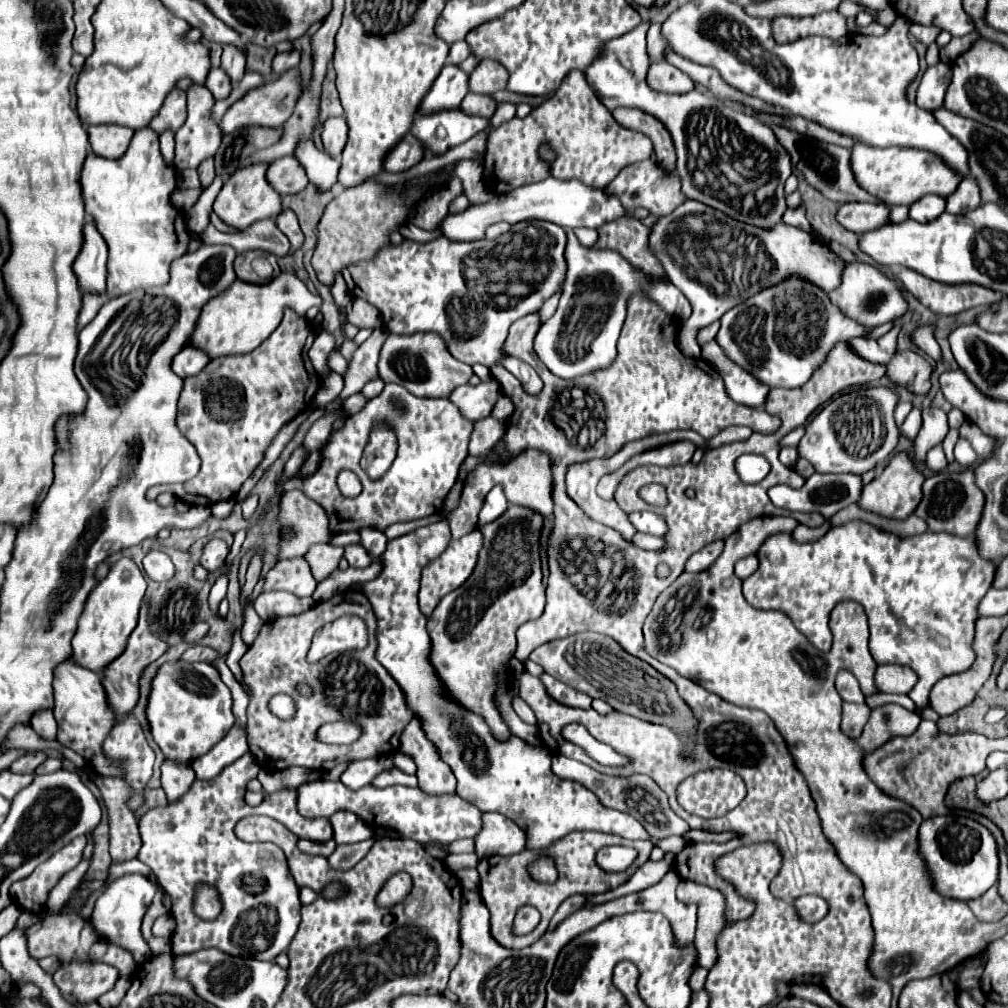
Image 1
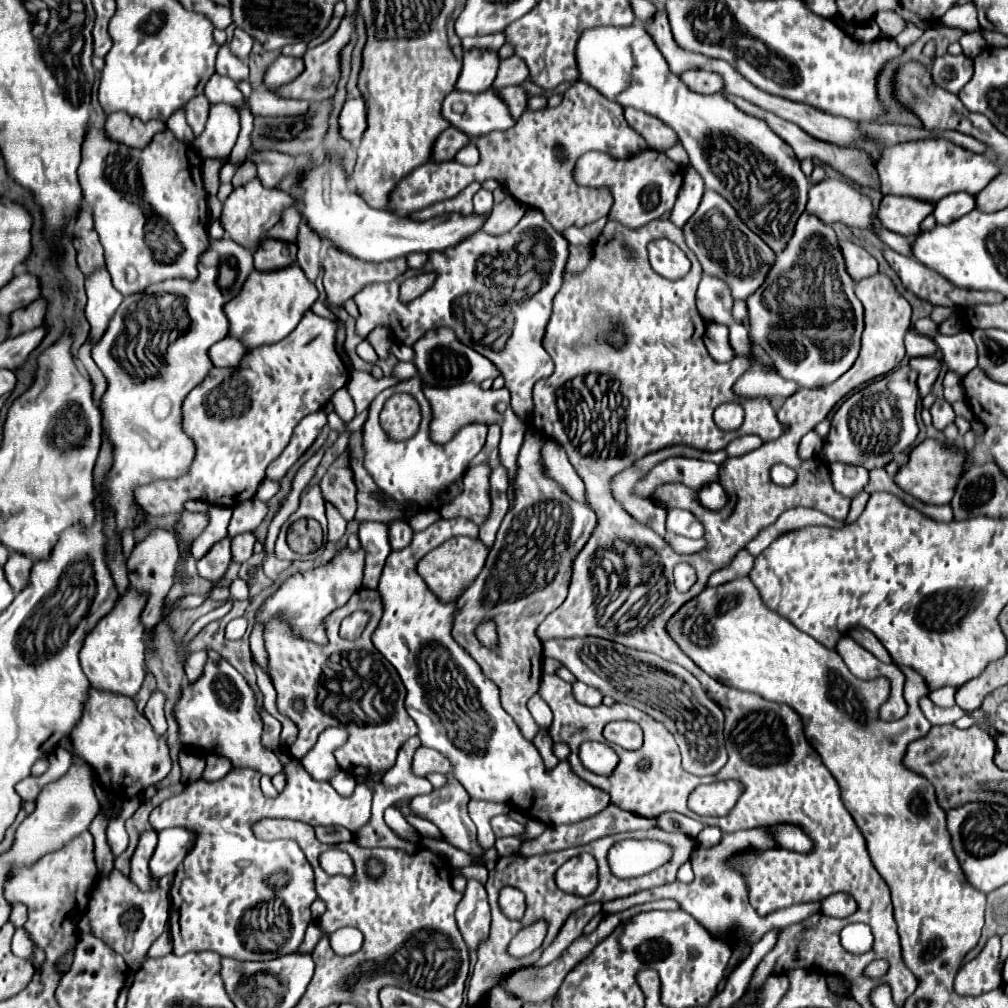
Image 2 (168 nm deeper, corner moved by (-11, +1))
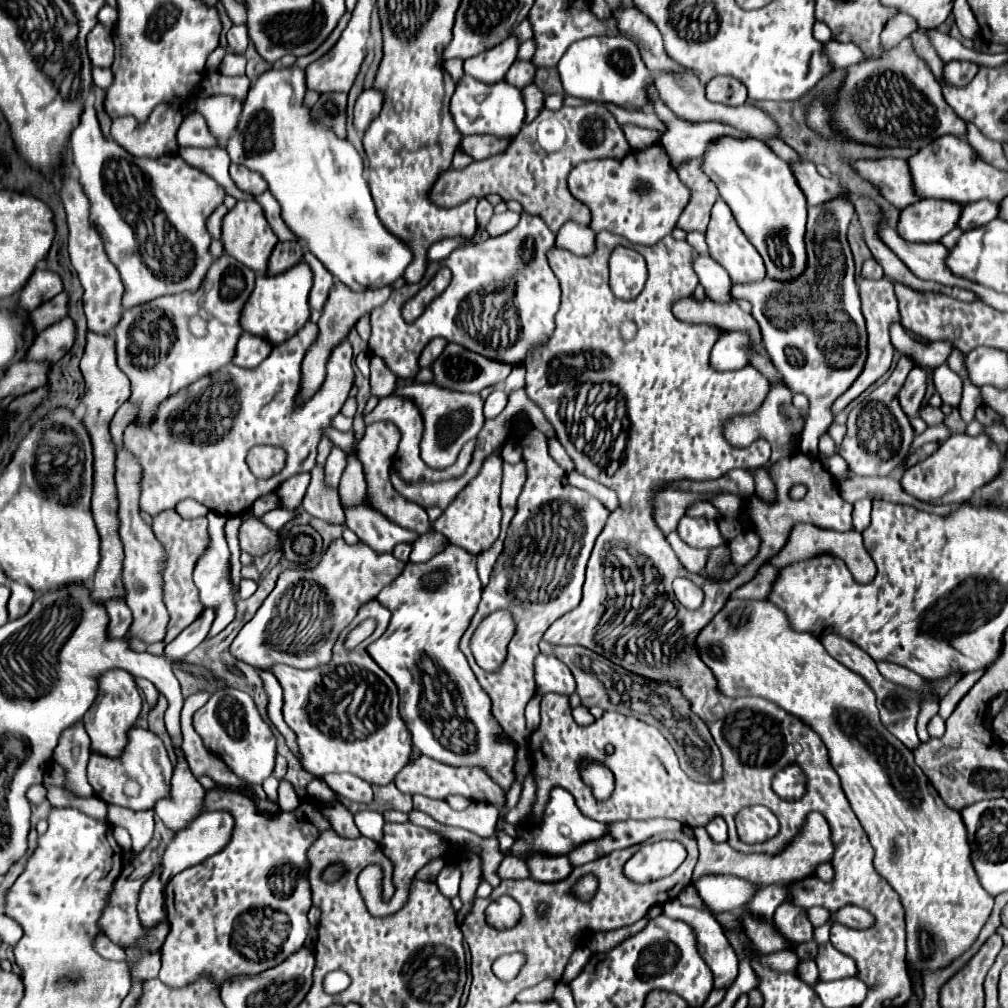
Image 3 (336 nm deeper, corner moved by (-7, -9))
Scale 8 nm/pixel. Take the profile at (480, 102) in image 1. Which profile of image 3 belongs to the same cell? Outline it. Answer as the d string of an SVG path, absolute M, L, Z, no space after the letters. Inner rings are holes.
M536 84L526 86L524 88L524 104L528 106L528 114L526 114L524 122L532 122L544 108L544 92Z

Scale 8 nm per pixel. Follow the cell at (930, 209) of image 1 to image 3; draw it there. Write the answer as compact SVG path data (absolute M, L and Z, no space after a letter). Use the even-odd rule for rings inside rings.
M972 202L968 206L964 206L964 214L960 218L960 226L962 230L972 230L978 226L984 226L988 222L992 222L994 218L998 218L1000 214L1000 204L998 202Z

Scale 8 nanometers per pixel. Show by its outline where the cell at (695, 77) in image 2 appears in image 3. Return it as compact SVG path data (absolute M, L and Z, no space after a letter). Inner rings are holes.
M732 76L712 78L712 82L708 82L706 86L706 94L708 94L708 100L722 102L728 106L742 106L746 104L746 98L748 98L746 86Z

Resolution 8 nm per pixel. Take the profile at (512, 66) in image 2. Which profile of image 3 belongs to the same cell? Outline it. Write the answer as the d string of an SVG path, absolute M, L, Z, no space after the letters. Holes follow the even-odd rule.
M516 60L506 74L506 82L512 82L516 88L524 88L534 82L534 74L536 66L532 66L532 60Z

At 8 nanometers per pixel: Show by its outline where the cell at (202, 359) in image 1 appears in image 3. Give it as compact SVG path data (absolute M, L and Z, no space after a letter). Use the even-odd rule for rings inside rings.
M244 332L236 346L236 360L232 360L232 364L240 368L256 368L262 360L270 356L272 348L274 346L266 338Z

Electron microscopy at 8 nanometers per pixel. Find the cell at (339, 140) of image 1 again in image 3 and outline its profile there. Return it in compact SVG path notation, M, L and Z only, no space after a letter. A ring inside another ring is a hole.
M368 88L358 96L356 108L354 108L354 124L360 134L364 134L364 130L370 126L370 122L378 116L378 112L382 110L382 102L384 102L382 90Z

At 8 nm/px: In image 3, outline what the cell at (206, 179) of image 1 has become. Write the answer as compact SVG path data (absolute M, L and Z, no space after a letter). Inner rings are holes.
M214 94L196 102L196 112L200 112L206 118L208 128L212 130L212 134L216 134L216 138L220 138L222 148L226 146L226 140L232 134L232 130L236 130L240 110L242 102L226 94Z

